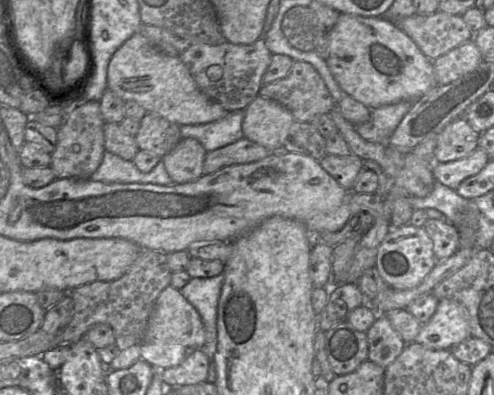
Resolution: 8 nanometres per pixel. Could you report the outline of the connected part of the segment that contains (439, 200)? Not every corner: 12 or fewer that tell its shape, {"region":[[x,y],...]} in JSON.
{"region":[[437,180],[425,197],[410,197],[414,210],[438,210],[452,225],[470,201]]}

